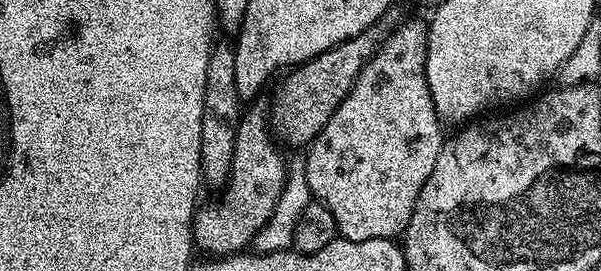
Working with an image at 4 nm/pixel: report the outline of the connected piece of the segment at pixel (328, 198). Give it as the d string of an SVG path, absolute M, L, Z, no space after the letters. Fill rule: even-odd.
M410 20L399 28L397 25L378 45L378 51L367 60L352 90L344 102L340 102L336 114L328 118L328 126L324 126L305 153L311 197L332 210L339 233L347 240L388 240L397 237L397 232L399 235L412 218L420 190L428 182L436 166L436 158L440 158L444 124L434 109L426 77L427 39L425 23Z

